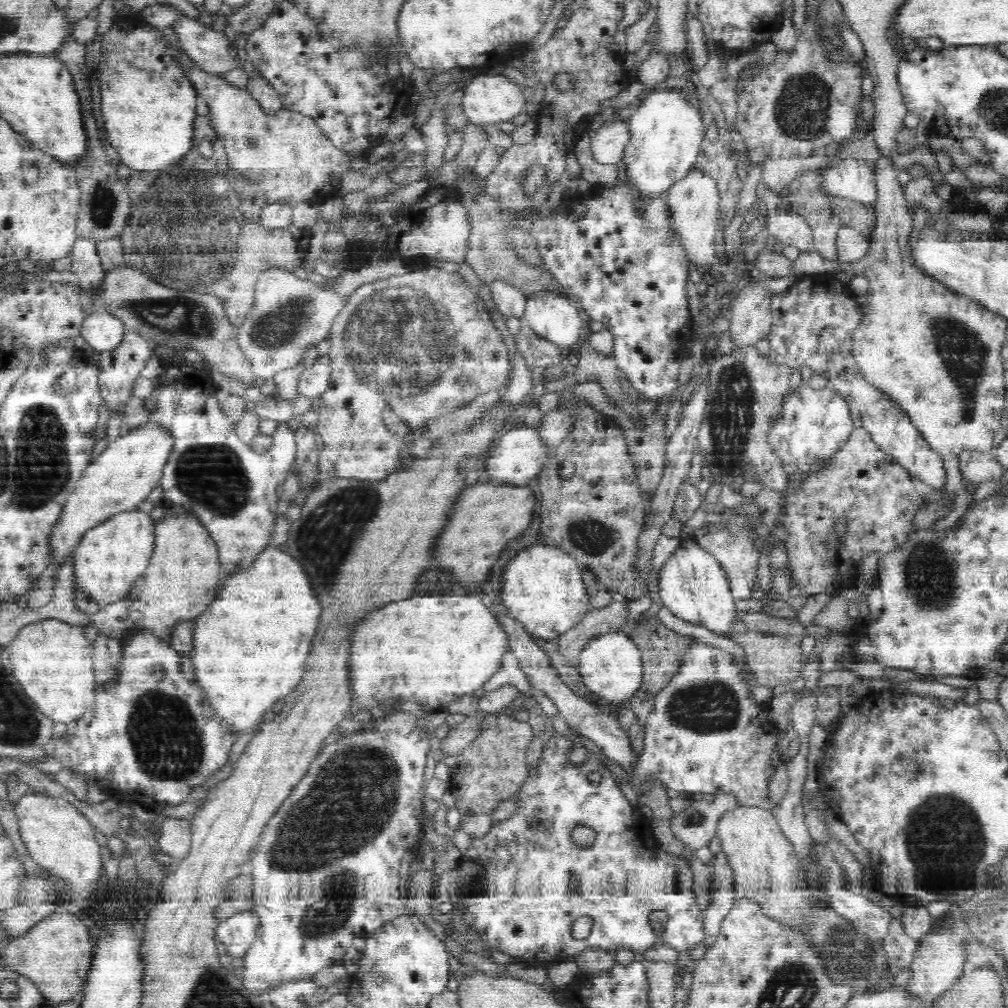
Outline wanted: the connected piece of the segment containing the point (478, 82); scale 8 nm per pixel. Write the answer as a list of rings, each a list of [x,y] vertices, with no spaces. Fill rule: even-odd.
[[[478,74],[471,83],[463,89],[463,112],[469,122],[477,125],[494,126],[498,122],[510,121],[525,109],[526,98],[521,85],[512,82],[502,75]]]

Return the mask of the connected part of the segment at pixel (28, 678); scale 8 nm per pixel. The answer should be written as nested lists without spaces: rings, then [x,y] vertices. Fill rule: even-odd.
[[[44,619],[27,624],[8,642],[14,676],[40,712],[54,720],[54,724],[81,718],[88,700],[97,694],[91,638],[85,628],[63,620]]]

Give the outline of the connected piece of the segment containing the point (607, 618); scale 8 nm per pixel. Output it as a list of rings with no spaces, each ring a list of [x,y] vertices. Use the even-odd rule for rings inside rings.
[[[618,598],[610,607],[592,609],[580,621],[580,624],[570,628],[558,638],[556,653],[575,662],[577,656],[589,645],[589,642],[601,634],[620,631],[624,624],[624,600]]]

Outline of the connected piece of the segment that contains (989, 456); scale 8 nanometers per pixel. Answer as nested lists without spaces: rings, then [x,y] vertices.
[[[968,449],[958,452],[958,468],[964,478],[977,483],[999,480],[1006,469],[998,462],[993,450]]]

